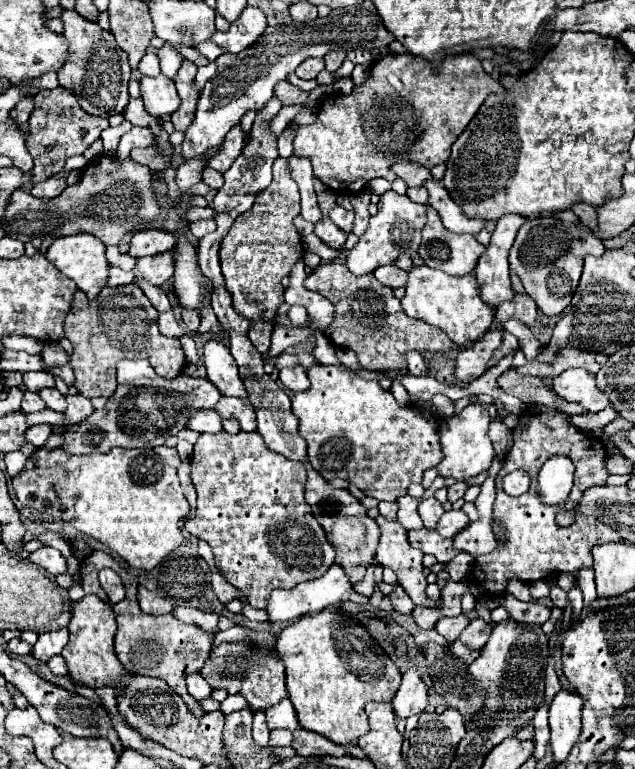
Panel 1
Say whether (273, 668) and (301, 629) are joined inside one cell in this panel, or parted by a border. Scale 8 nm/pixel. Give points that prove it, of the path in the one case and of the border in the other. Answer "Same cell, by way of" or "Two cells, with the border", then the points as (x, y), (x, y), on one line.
Two cells, with the border (275, 654), (279, 656), (279, 659), (284, 663), (285, 666), (286, 688), (288, 689), (288, 697)

